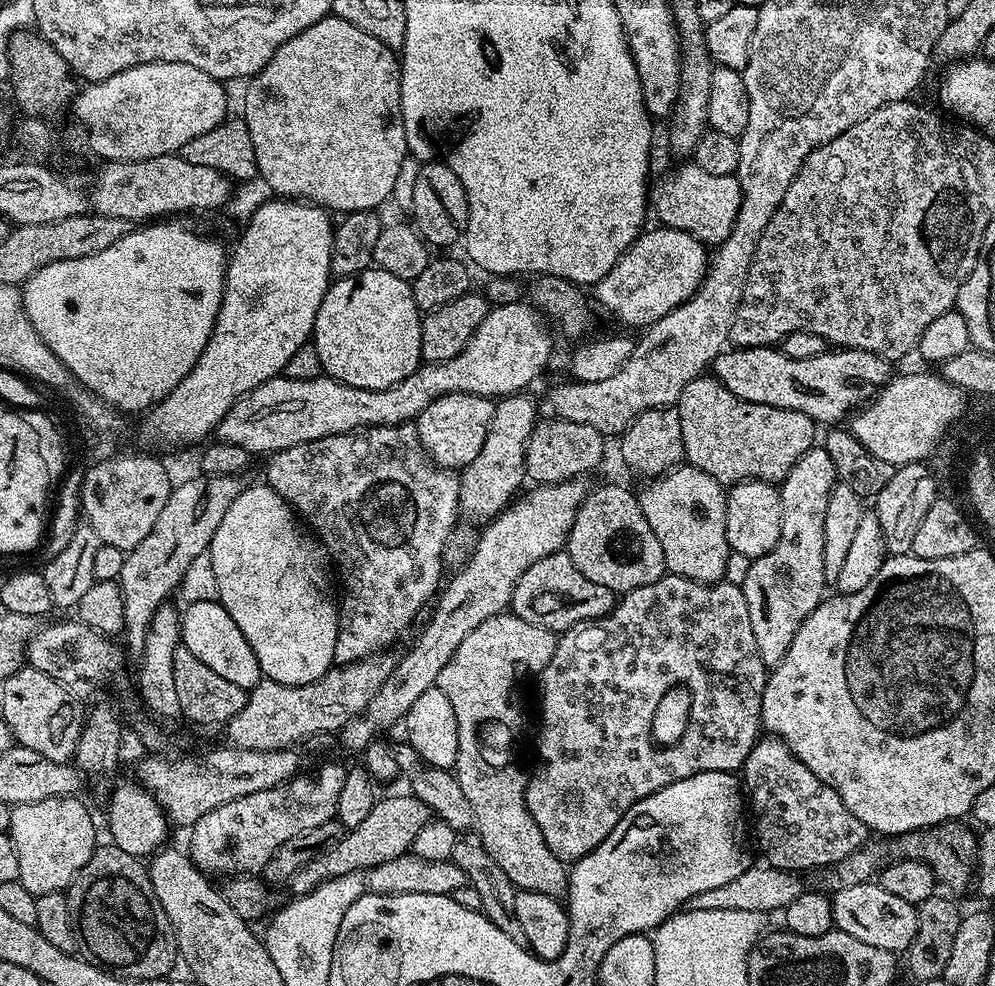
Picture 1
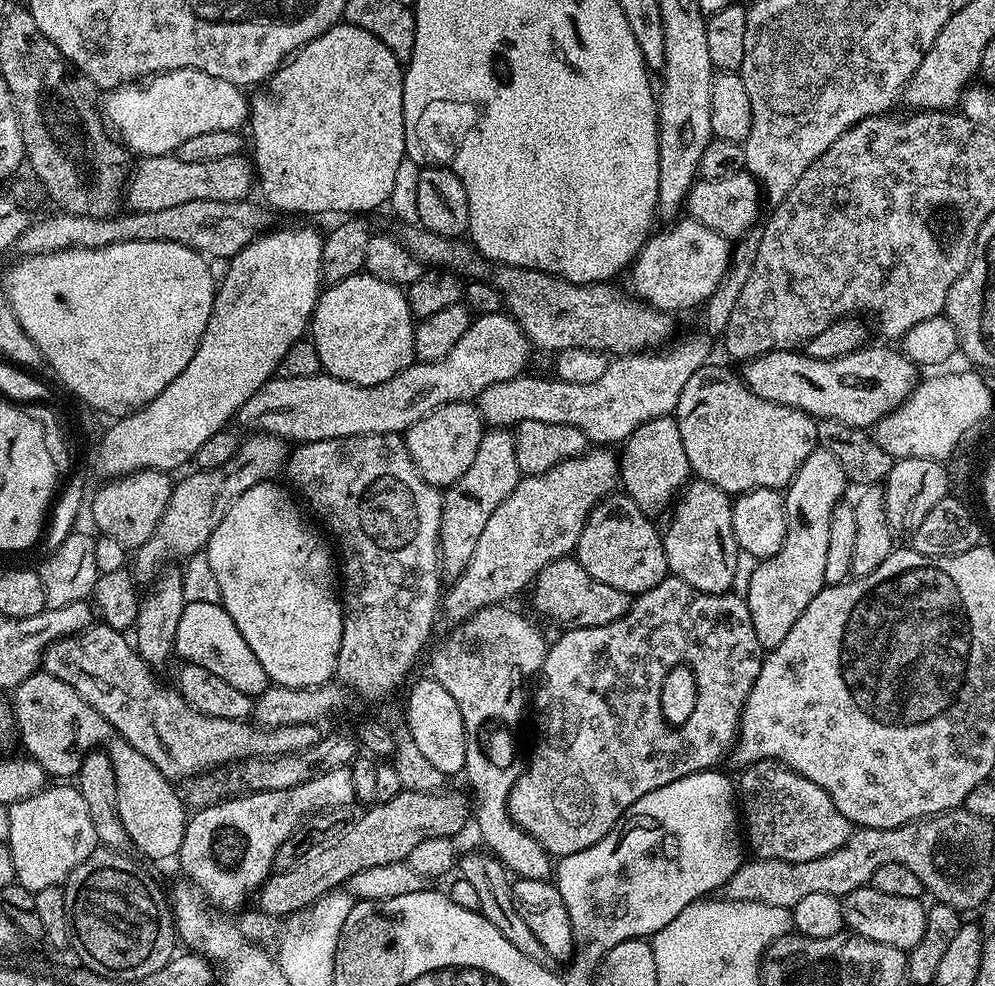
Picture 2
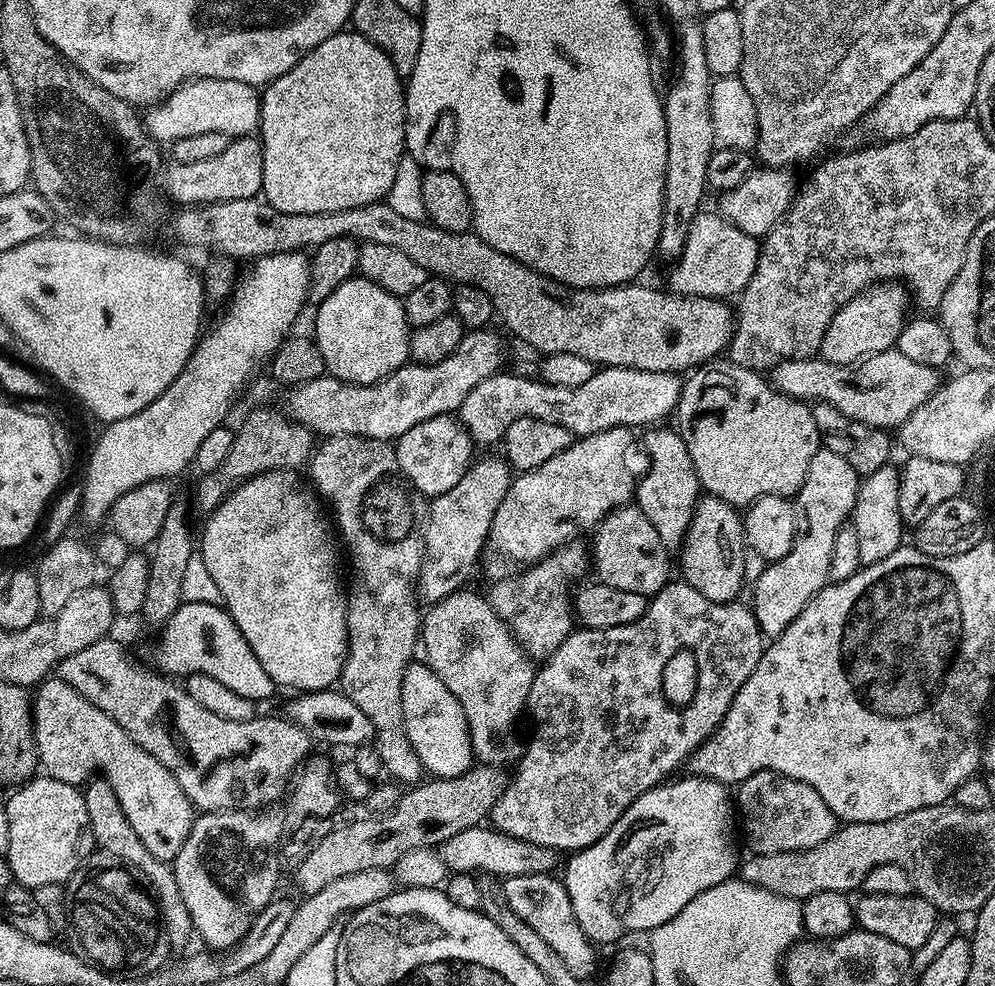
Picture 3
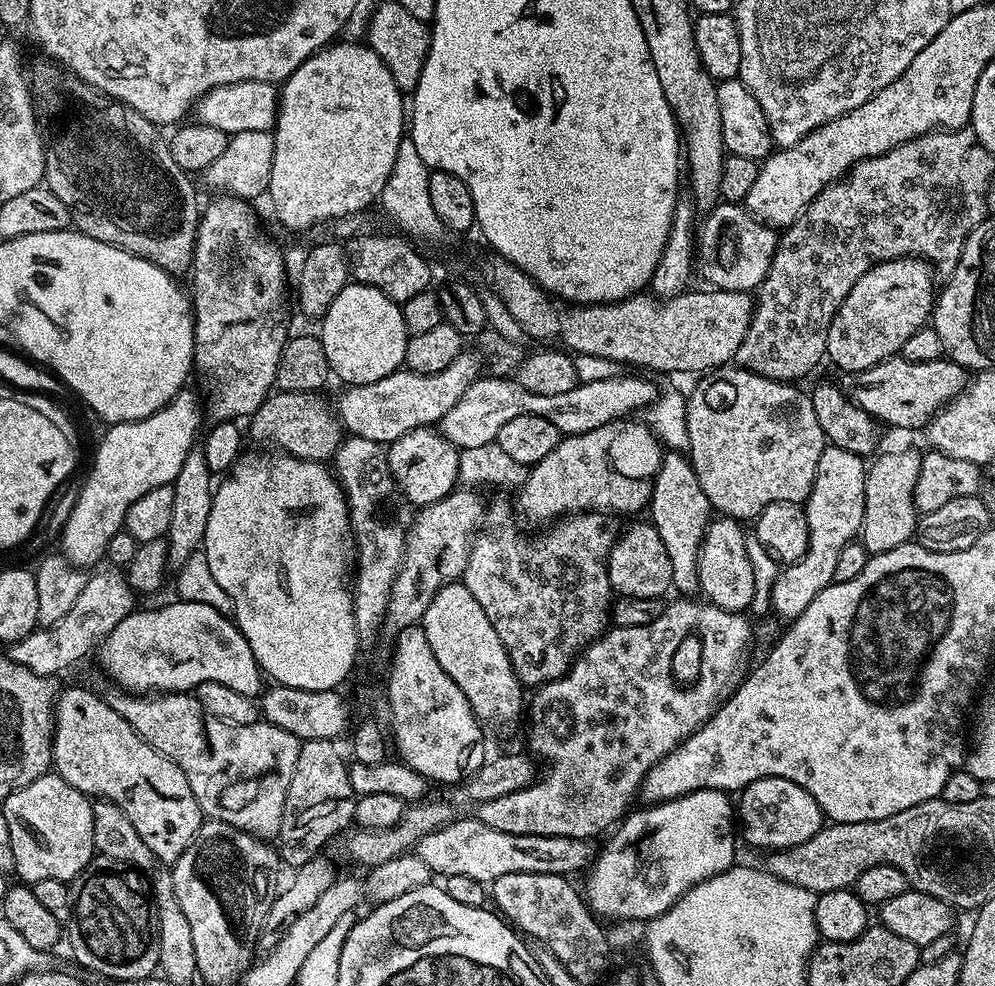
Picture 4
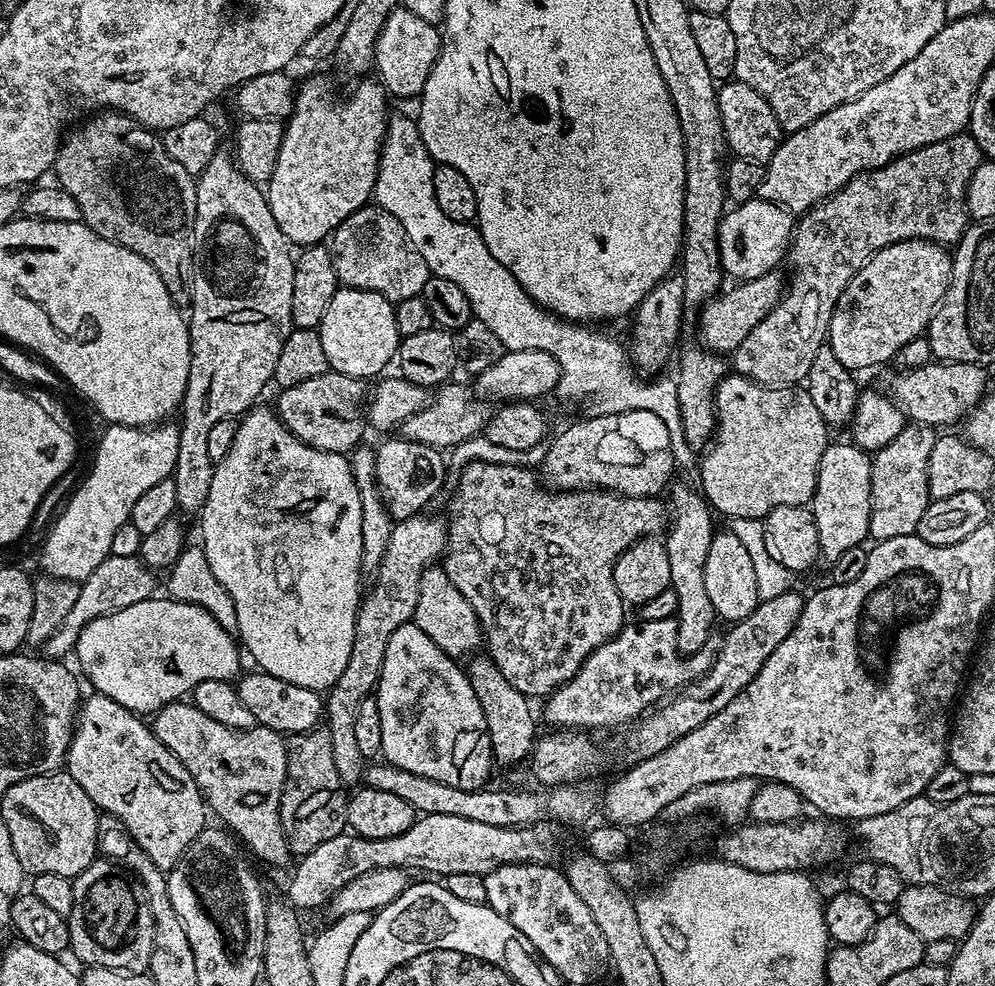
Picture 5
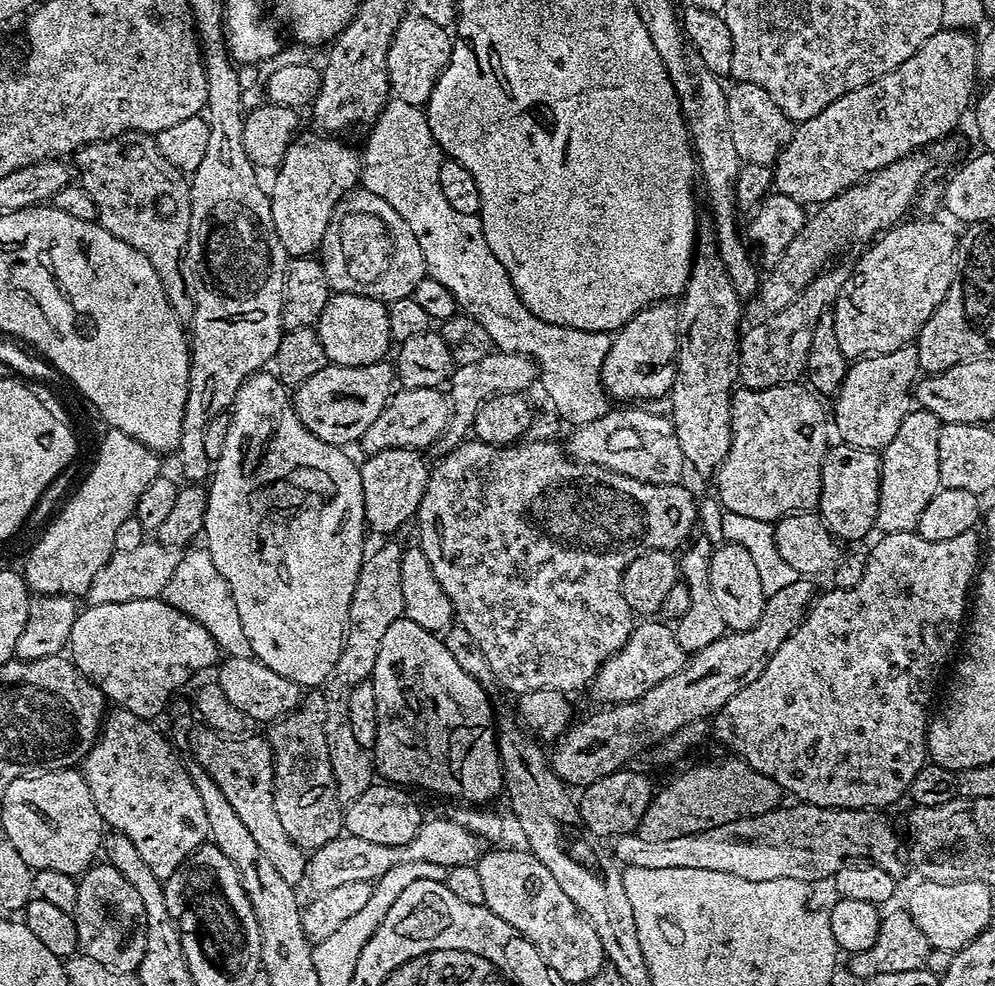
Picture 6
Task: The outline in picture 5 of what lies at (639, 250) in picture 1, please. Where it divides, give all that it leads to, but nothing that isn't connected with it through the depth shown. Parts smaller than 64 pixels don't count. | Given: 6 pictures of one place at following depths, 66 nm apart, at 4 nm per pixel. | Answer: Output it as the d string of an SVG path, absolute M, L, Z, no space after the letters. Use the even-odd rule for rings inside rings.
M755 199L745 204L737 204L729 207L720 218L720 229L718 230L718 246L720 247L720 264L725 273L736 272L736 280L757 280L763 276L775 273L776 267L785 263L788 249L794 235L794 216L787 212L782 206L778 206L769 200Z

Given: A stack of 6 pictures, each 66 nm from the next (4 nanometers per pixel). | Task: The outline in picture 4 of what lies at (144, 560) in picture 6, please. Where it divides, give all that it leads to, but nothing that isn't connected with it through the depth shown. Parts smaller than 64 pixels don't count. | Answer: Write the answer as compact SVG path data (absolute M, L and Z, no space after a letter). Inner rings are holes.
M120 570L108 571L112 572L93 571L89 575L86 586L82 586L82 594L78 594L73 608L66 613L66 618L62 618L62 622L52 628L37 627L26 638L11 645L6 655L16 664L34 670L34 674L56 678L59 672L78 663L91 648L93 651L106 634L110 634L110 630L114 630L114 626L118 626L118 622L122 622L122 618L129 616L137 607L137 597L128 585L127 575Z

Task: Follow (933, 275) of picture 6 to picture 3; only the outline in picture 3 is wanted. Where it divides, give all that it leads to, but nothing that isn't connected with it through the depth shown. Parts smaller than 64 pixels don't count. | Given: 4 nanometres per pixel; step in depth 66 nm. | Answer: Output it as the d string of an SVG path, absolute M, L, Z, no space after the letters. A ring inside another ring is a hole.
M900 282L865 288L830 318L830 326L826 326L826 334L820 343L819 359L831 364L859 364L867 356L895 349L910 316L908 300L910 304L909 289Z

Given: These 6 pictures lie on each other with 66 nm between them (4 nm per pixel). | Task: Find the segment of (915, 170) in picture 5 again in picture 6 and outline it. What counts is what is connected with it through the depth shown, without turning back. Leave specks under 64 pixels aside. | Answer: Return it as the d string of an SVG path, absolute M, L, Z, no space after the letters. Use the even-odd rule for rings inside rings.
M829 267L810 286L806 286L806 290L802 290L802 294L798 294L798 298L794 302L790 302L790 306L786 306L786 310L774 314L769 320L753 323L751 325L752 329L741 335L738 380L743 387L773 388L783 384L795 384L805 375L808 359L810 358L810 342L814 339L814 330L818 326L821 316L825 315L835 305L842 286L850 279L847 271L843 272L842 269L836 267Z

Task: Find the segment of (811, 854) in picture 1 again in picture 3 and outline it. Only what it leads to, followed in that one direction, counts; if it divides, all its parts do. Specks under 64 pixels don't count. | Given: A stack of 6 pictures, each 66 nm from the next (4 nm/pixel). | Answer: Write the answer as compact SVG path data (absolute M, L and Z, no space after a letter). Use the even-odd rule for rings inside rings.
M770 770L750 774L750 778L742 781L735 789L734 804L738 809L743 843L745 840L757 856L810 850L826 842L838 827L836 815L822 802L814 786Z

